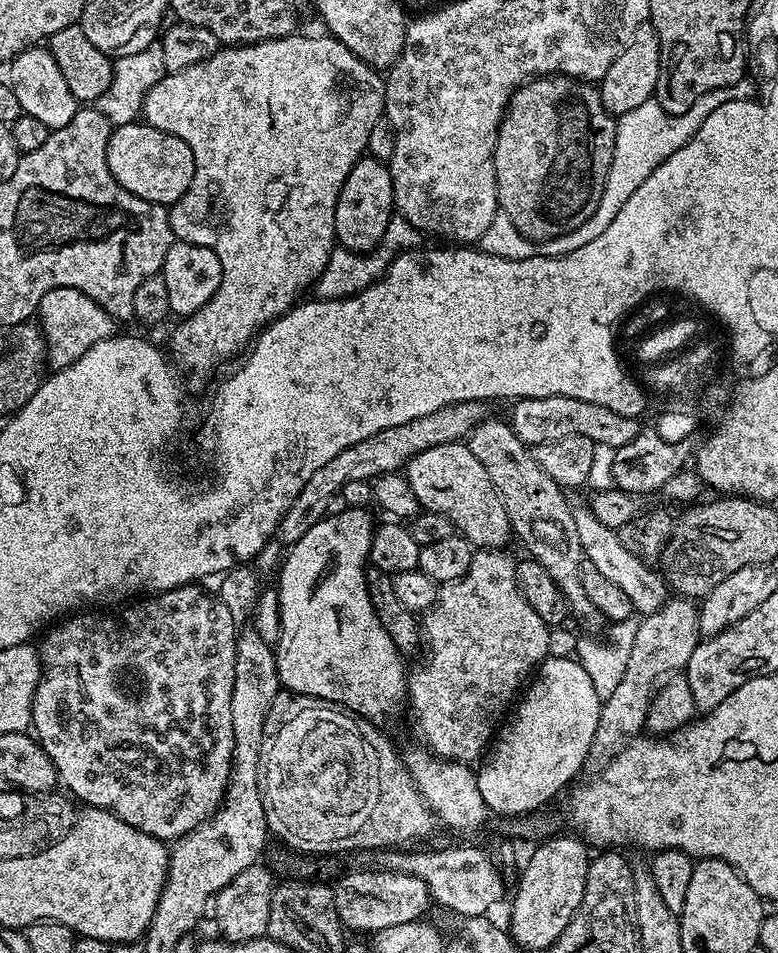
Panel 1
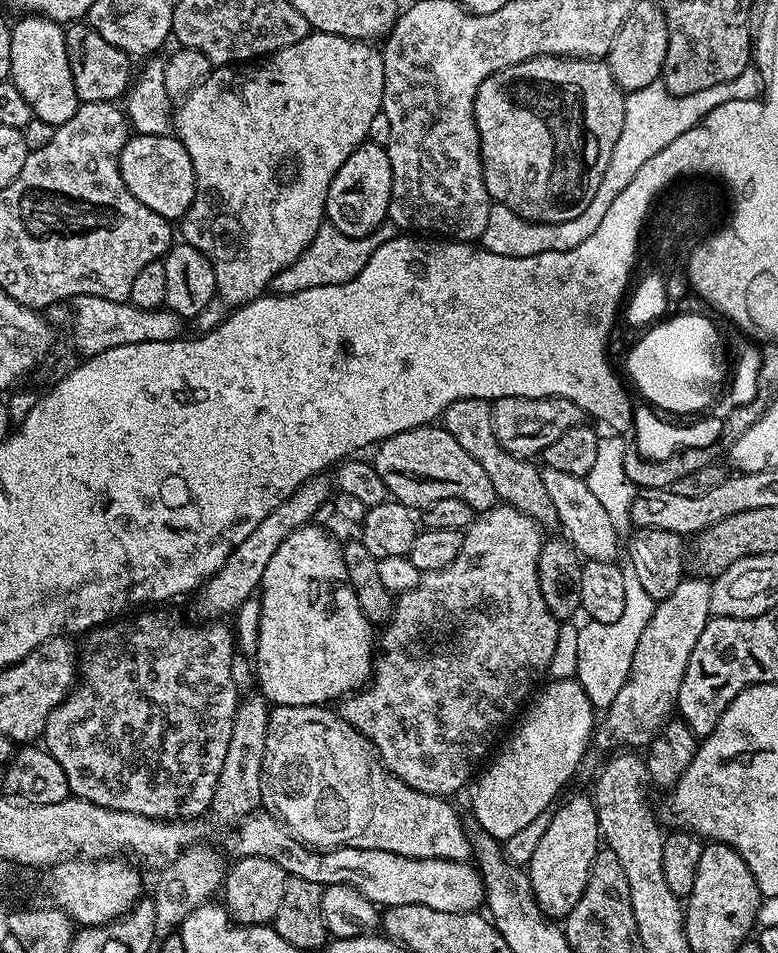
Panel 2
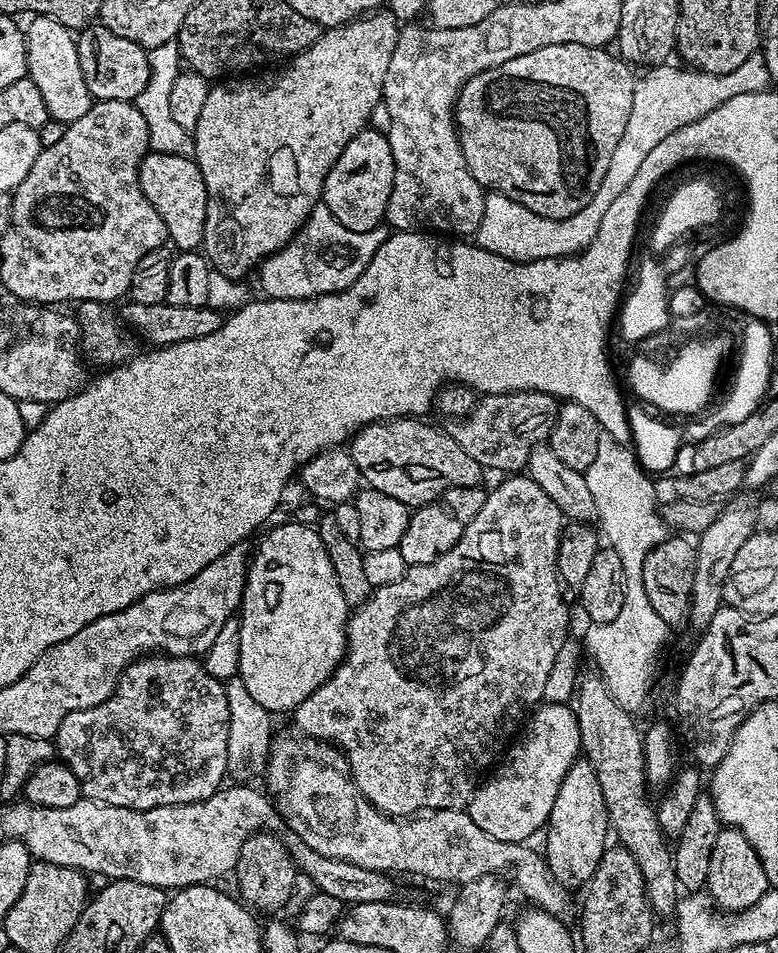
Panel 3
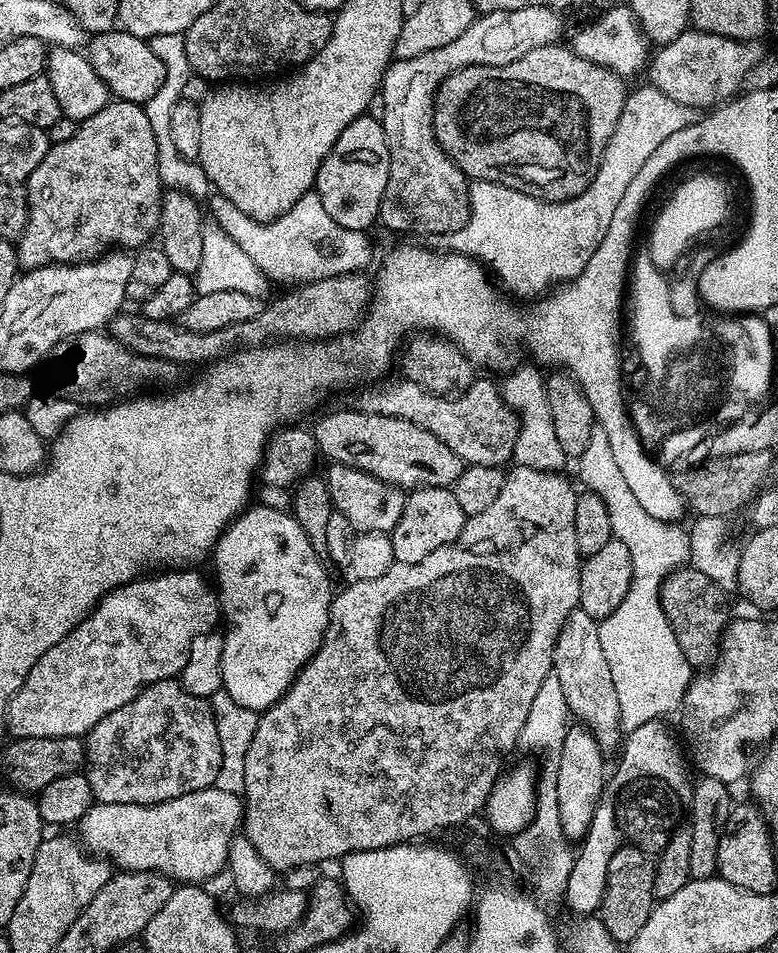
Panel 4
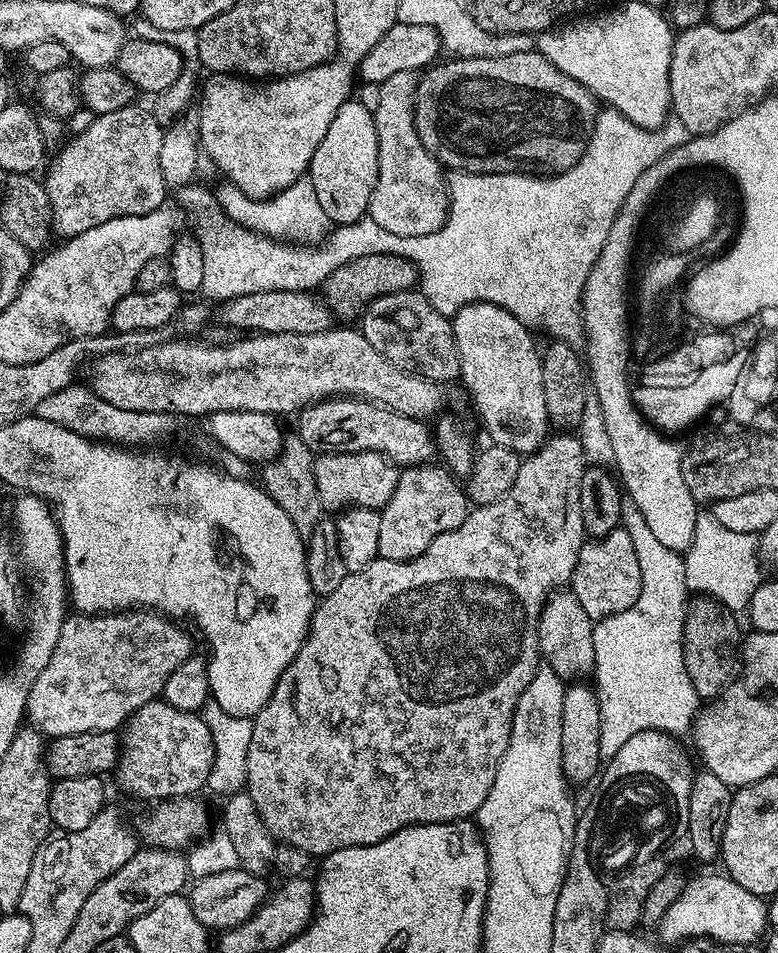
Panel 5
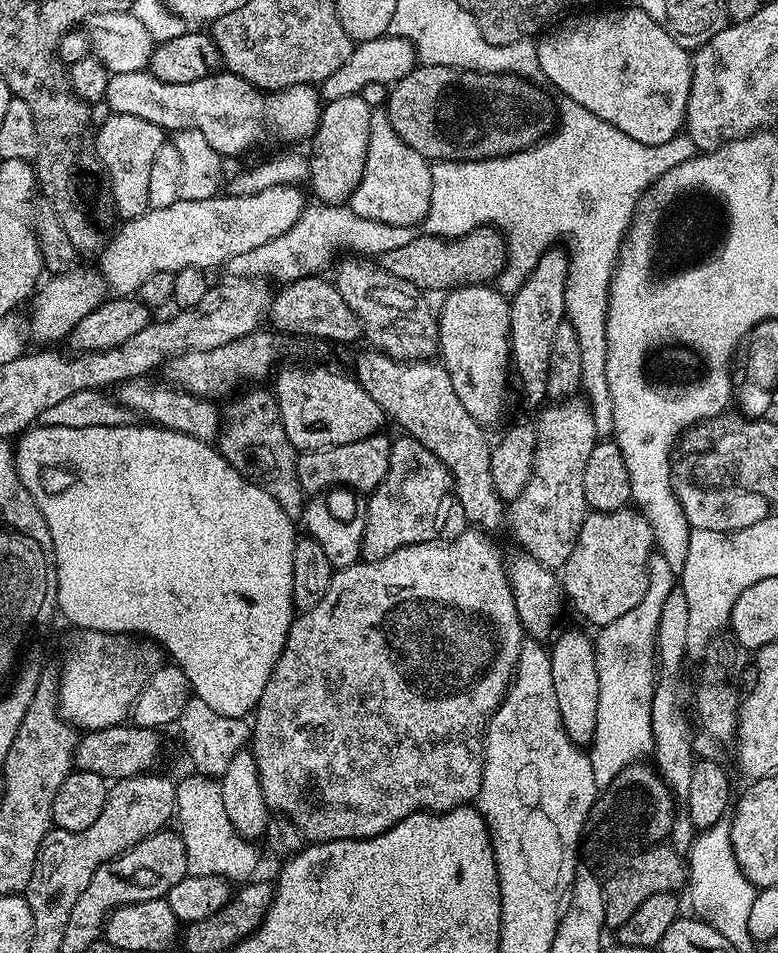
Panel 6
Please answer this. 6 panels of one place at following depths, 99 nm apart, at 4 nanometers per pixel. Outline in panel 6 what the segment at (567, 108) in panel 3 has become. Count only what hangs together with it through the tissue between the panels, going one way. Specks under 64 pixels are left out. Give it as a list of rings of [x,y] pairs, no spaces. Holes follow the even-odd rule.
[[[420,64],[410,74],[406,74],[406,78],[389,87],[386,105],[388,121],[390,126],[394,126],[394,134],[398,134],[398,138],[402,138],[410,150],[418,150],[418,154],[422,154],[429,162],[489,160],[495,156],[509,156],[511,152],[520,152],[523,148],[532,147],[537,140],[544,139],[554,124],[554,104],[552,108],[547,94],[535,88],[532,82],[519,74],[465,72],[462,68]]]

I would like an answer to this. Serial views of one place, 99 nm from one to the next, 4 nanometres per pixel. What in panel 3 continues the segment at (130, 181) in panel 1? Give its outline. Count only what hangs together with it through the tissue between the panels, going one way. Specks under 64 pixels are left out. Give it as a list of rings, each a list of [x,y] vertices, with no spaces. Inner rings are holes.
[[[149,151],[140,162],[140,189],[150,206],[158,210],[158,218],[162,218],[168,231],[168,240],[176,243],[179,251],[190,252],[203,245],[208,195],[202,170],[193,157]]]

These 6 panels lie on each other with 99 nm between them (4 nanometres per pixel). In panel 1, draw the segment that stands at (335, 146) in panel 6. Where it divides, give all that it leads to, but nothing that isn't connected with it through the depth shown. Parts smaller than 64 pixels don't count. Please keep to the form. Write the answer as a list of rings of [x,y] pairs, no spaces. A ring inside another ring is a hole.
[[[365,155],[354,166],[354,170],[350,170],[338,194],[334,230],[339,247],[349,248],[354,253],[371,252],[382,242],[382,234],[386,234],[386,226],[393,214],[392,176],[388,173],[388,165],[372,155]]]

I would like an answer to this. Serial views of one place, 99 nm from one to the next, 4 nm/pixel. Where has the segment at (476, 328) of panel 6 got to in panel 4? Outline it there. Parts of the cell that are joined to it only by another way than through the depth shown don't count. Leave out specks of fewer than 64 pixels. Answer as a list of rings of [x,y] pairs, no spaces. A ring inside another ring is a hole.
[[[516,368],[502,383],[504,401],[512,411],[518,414],[520,429],[514,442],[512,460],[521,468],[542,470],[543,472],[560,472],[566,457],[562,446],[558,446],[558,437],[554,434],[554,418],[550,418],[548,391],[544,388],[545,377],[540,376],[541,369]],[[540,371],[540,372],[539,372]]]

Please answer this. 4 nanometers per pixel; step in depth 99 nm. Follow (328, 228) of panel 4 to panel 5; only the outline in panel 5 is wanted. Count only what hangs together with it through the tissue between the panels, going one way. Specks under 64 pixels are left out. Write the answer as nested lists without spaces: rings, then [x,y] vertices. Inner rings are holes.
[[[301,176],[295,180],[290,187],[284,188],[282,191],[276,193],[275,196],[269,198],[248,196],[229,180],[222,180],[222,183],[218,186],[215,185],[214,195],[221,210],[223,210],[232,221],[242,225],[248,231],[257,232],[260,235],[269,236],[272,239],[291,240],[297,243],[315,243],[325,235],[328,228],[328,219],[319,205],[313,182],[306,176]]]

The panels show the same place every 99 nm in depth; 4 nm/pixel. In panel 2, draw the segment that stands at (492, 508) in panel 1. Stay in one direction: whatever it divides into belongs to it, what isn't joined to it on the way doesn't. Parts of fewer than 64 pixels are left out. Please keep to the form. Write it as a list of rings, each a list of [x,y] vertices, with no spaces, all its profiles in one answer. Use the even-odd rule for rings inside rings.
[[[425,426],[399,432],[388,440],[380,441],[375,452],[374,463],[382,482],[388,488],[389,497],[407,508],[423,510],[442,498],[462,498],[462,502],[466,502],[477,513],[483,514],[497,503],[494,482],[490,482],[486,470],[442,426]]]

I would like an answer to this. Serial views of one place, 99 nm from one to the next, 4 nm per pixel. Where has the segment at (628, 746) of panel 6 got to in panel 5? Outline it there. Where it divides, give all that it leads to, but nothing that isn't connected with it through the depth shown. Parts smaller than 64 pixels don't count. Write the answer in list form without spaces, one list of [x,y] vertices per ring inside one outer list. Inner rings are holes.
[[[631,502],[622,506],[622,526],[634,542],[638,553],[638,566],[642,570],[642,590],[638,602],[630,610],[622,610],[613,616],[607,616],[593,623],[594,630],[594,687],[596,697],[600,699],[602,714],[601,757],[611,758],[634,738],[639,732],[669,732],[677,738],[691,733],[692,721],[702,707],[702,701],[694,690],[690,674],[686,674],[684,661],[684,613],[690,603],[690,593],[686,586],[686,566],[683,555],[660,541],[646,526],[646,518]]]

